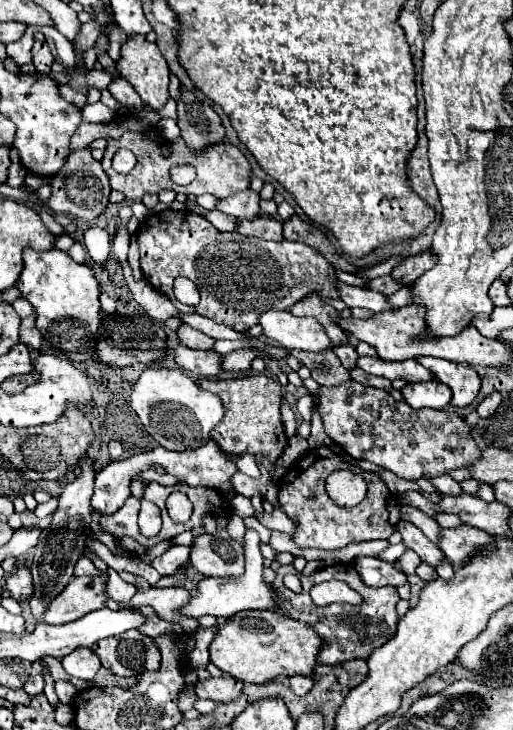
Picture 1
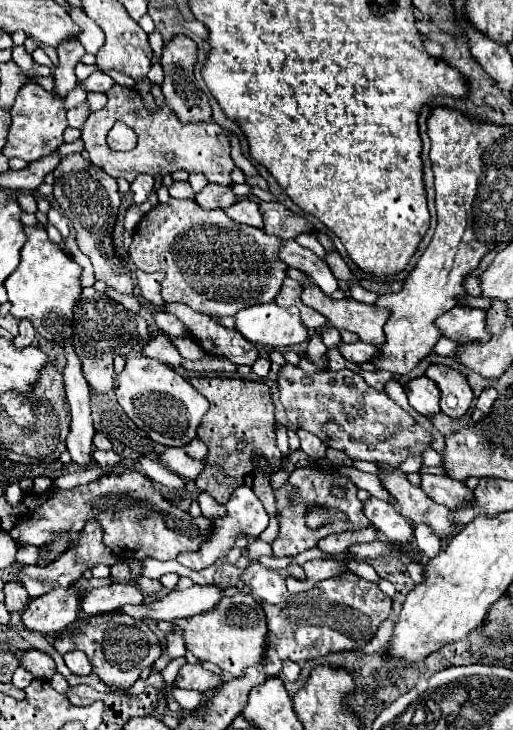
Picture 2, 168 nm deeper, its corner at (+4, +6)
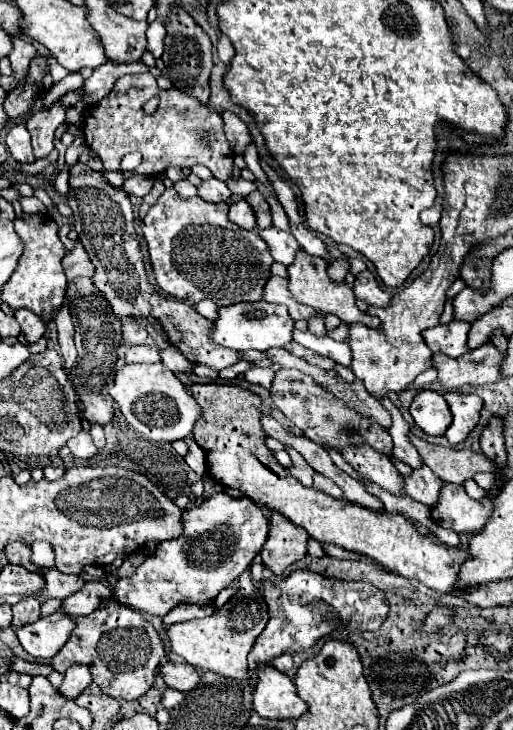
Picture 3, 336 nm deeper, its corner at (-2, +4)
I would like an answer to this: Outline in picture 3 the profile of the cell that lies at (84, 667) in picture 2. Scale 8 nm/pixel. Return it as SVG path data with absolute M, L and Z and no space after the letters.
M72 664L68 670L66 670L66 678L60 686L60 694L64 698L70 698L74 700L88 684L92 682L92 676L90 676L90 670L86 664Z

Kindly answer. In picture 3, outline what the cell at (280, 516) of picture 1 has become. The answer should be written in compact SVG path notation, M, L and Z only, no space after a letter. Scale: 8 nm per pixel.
M216 492L200 506L184 512L184 534L172 542L160 542L156 552L130 578L114 584L112 596L134 610L166 616L176 604L210 604L222 588L238 578L262 550L268 538L268 520L248 496L234 498Z

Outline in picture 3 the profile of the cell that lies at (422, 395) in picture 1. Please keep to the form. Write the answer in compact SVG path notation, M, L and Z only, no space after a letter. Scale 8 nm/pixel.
M420 390L410 404L410 414L414 416L416 426L430 436L444 434L452 422L452 414L444 396L434 390Z

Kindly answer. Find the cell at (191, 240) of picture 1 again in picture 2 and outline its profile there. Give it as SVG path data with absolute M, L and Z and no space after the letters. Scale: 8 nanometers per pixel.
M170 198L166 204L156 204L136 226L134 238L130 244L130 258L136 268L142 272L164 272L162 280L162 300L164 302L182 302L194 308L196 312L218 316L234 316L238 310L274 302L280 292L282 280L286 278L286 264L278 258L280 238L266 234L262 228L252 228L230 220L220 208L204 210L196 200L176 200Z

